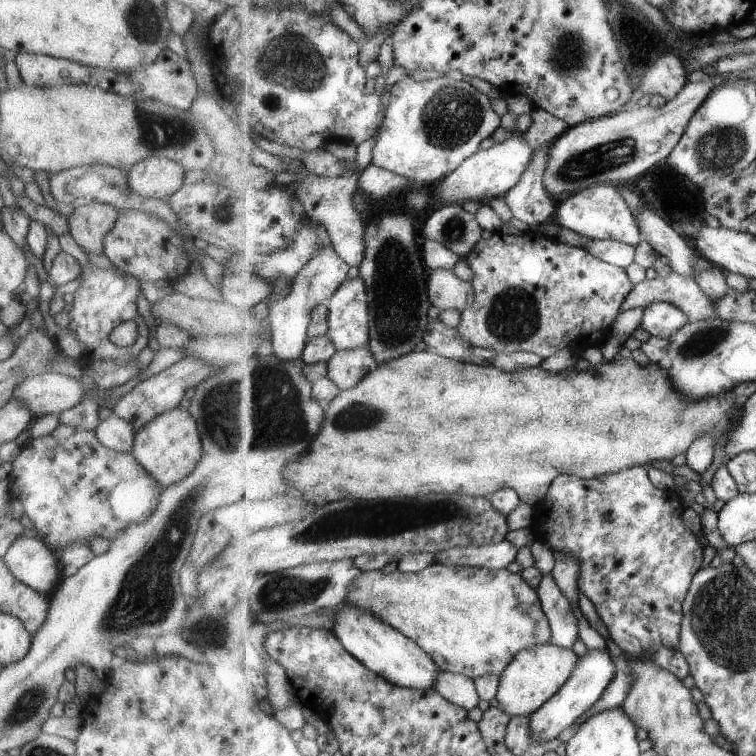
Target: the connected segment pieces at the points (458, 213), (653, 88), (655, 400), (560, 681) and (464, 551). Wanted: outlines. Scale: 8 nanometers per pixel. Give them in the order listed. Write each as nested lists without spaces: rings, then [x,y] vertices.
[[[451,204],[435,211],[427,220],[424,235],[438,241],[466,258],[484,238],[484,228],[477,214],[466,212],[462,205]]]
[[[670,50],[663,54],[647,70],[639,93],[662,95],[674,100],[686,88],[688,82],[687,64],[677,52]]]
[[[435,350],[411,352],[399,359],[382,363],[378,370],[371,372],[355,389],[342,391],[340,396],[331,402],[327,409],[325,425],[320,436],[312,442],[312,448],[306,456],[300,460],[294,460],[288,468],[288,480],[296,490],[302,490],[308,494],[308,498],[314,502],[320,494],[330,494],[334,500],[342,498],[394,498],[394,496],[428,496],[434,492],[458,492],[472,495],[473,497],[491,497],[494,493],[506,487],[518,490],[524,503],[539,508],[547,500],[549,488],[558,477],[569,474],[578,475],[583,479],[593,479],[602,475],[617,473],[625,468],[636,465],[645,465],[656,460],[674,460],[678,455],[687,453],[690,447],[701,437],[711,433],[720,440],[728,432],[728,439],[732,436],[738,423],[741,423],[744,404],[746,400],[730,396],[730,393],[722,393],[713,397],[706,397],[697,401],[687,399],[680,390],[675,387],[669,375],[661,363],[642,365],[633,357],[629,359],[614,358],[600,366],[590,366],[587,371],[568,369],[564,372],[553,373],[543,368],[542,365],[516,372],[503,371],[501,368],[483,366],[465,361],[459,361],[443,356]]]
[[[553,642],[524,649],[501,676],[501,687],[497,696],[500,707],[513,717],[531,717],[566,686],[581,658],[573,649],[555,645]]]
[[[504,541],[497,545],[457,546],[436,554],[437,562],[449,567],[488,567],[491,569],[509,568],[516,561],[520,549],[512,542]]]

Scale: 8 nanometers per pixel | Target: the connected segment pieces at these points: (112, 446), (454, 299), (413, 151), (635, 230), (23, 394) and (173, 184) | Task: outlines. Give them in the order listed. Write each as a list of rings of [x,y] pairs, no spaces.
[[[112,413],[101,420],[95,431],[102,446],[117,453],[132,453],[136,431],[132,425]]]
[[[446,269],[430,271],[429,293],[431,301],[440,311],[455,308],[462,313],[477,299],[473,282],[462,280],[454,271]]]
[[[445,75],[427,81],[403,76],[392,88],[387,117],[377,136],[372,162],[408,177],[412,182],[433,187],[480,151],[480,144],[501,126],[502,116],[494,110],[492,98],[480,92],[470,81],[457,81]]]
[[[598,185],[574,194],[560,204],[556,217],[558,224],[571,228],[586,238],[622,241],[636,246],[643,239],[641,226],[638,226],[638,220],[622,194],[622,187],[618,185]]]
[[[49,372],[26,377],[19,382],[14,389],[13,399],[31,410],[31,416],[36,419],[46,414],[59,415],[76,406],[84,394],[81,380]]]
[[[150,157],[131,166],[127,185],[132,192],[147,199],[167,199],[182,188],[186,170],[166,157]]]

